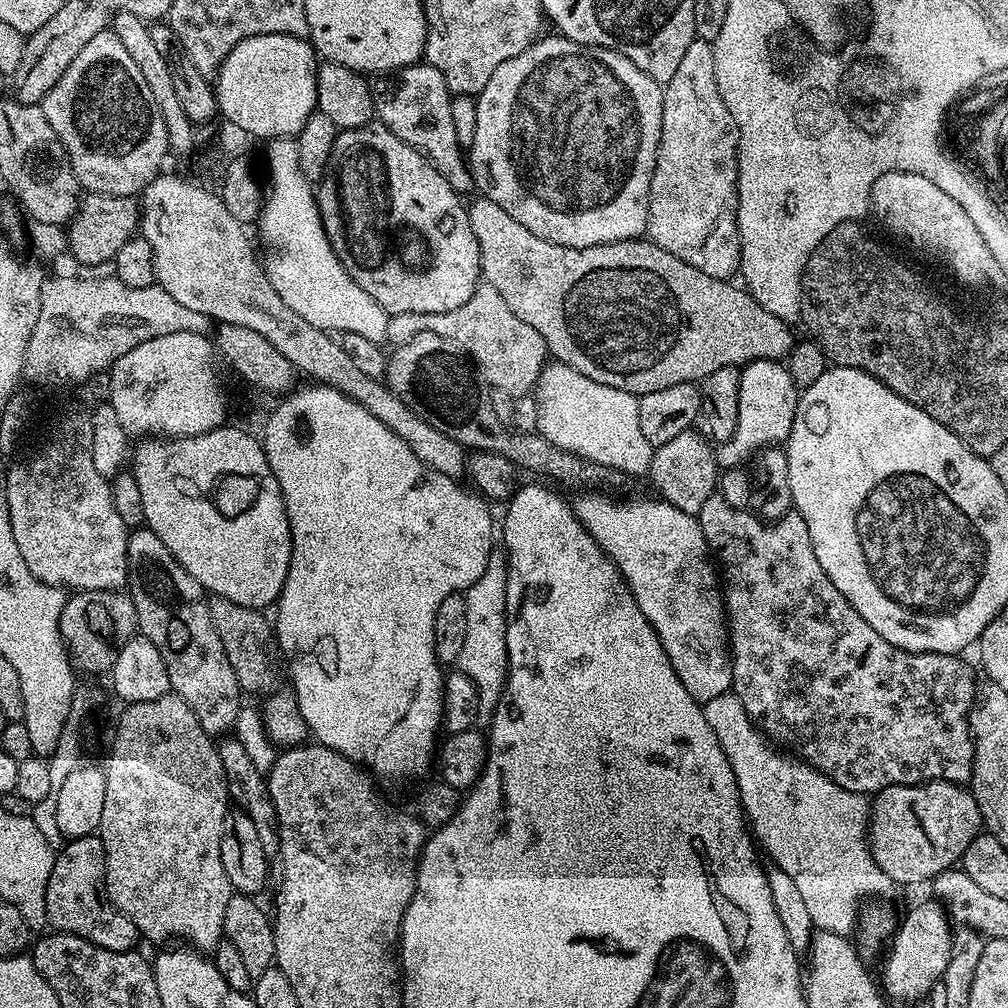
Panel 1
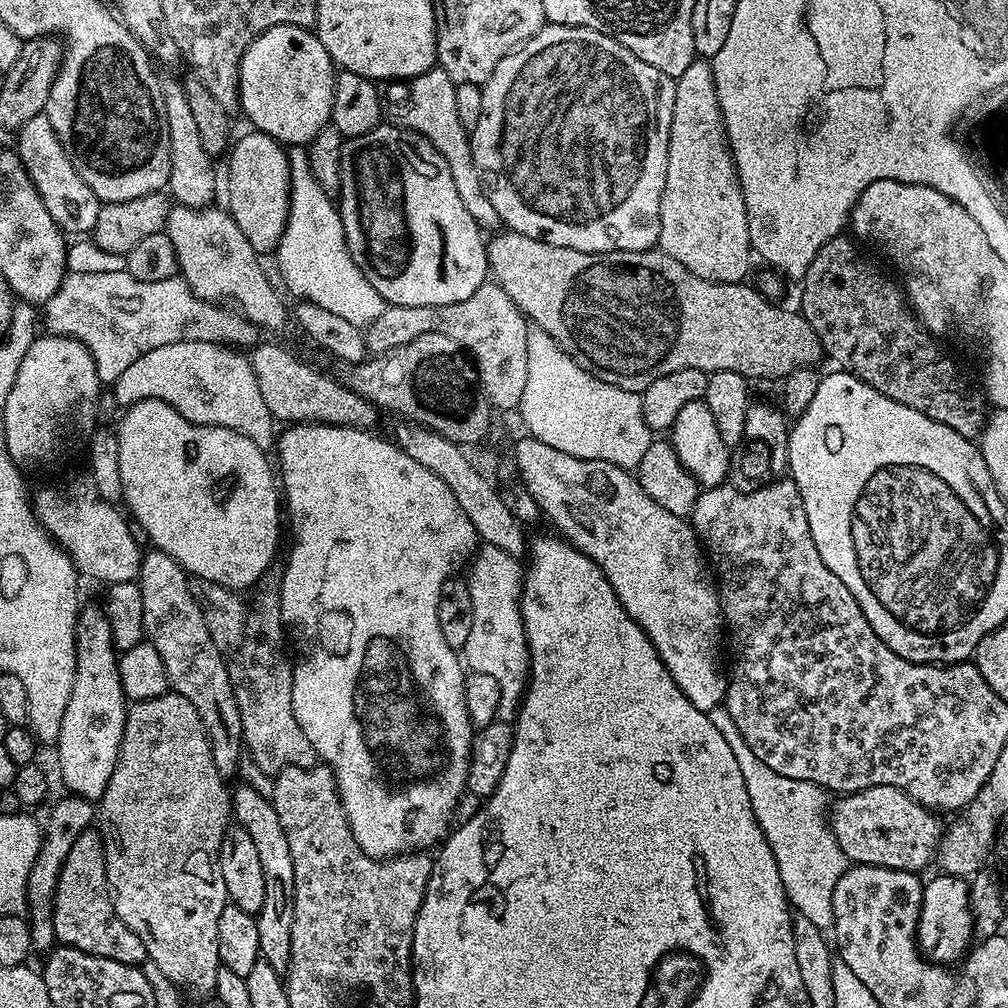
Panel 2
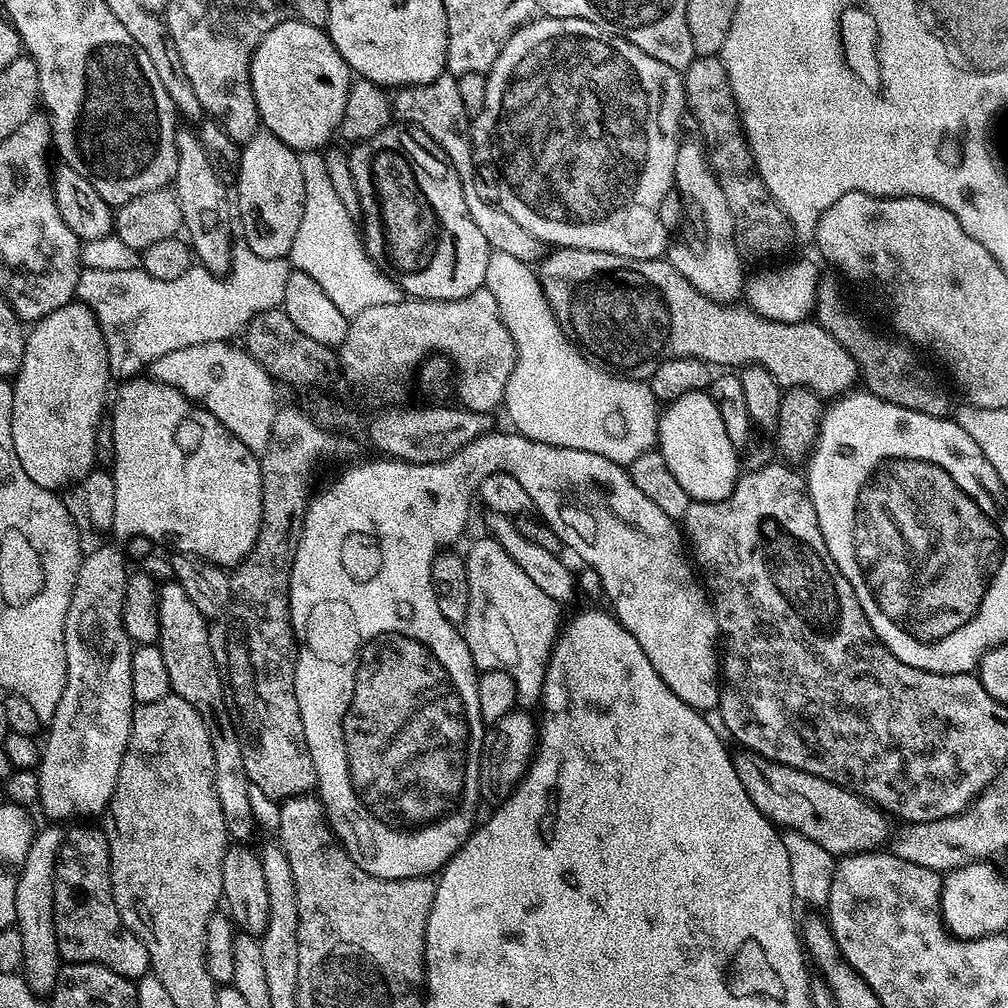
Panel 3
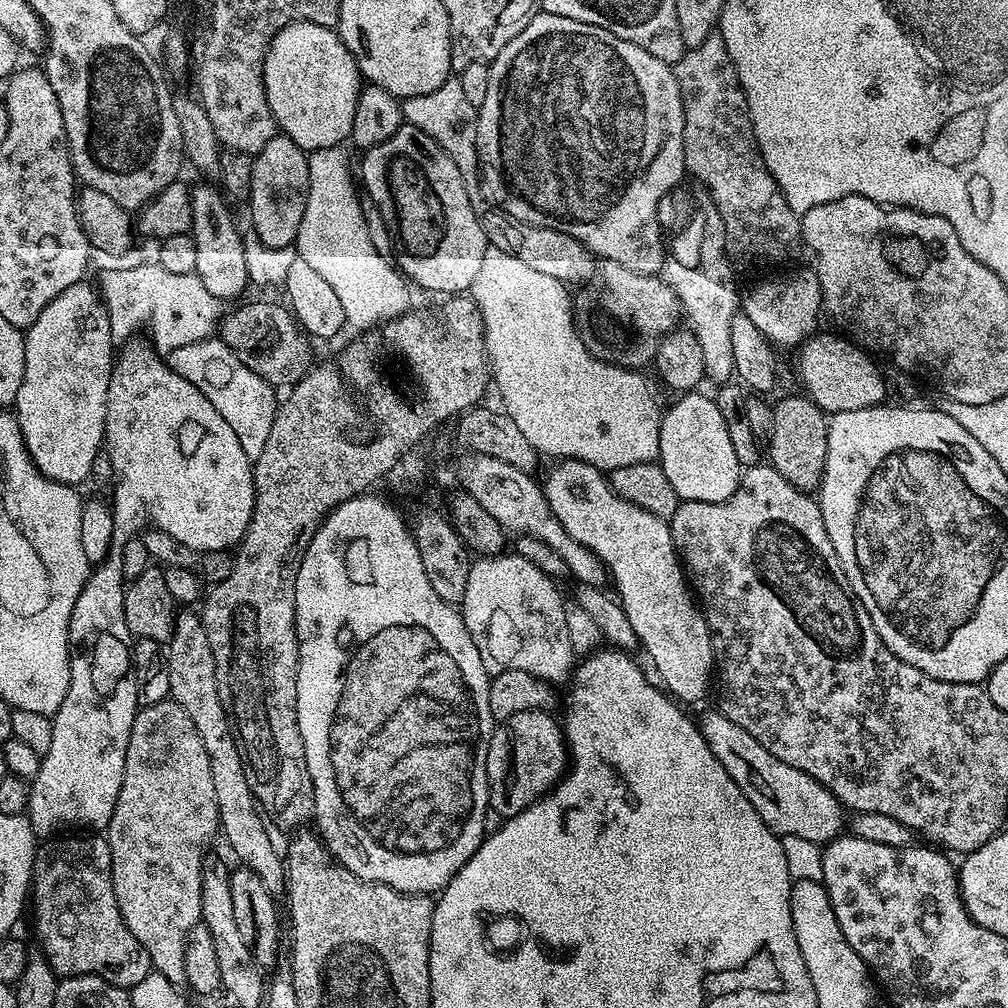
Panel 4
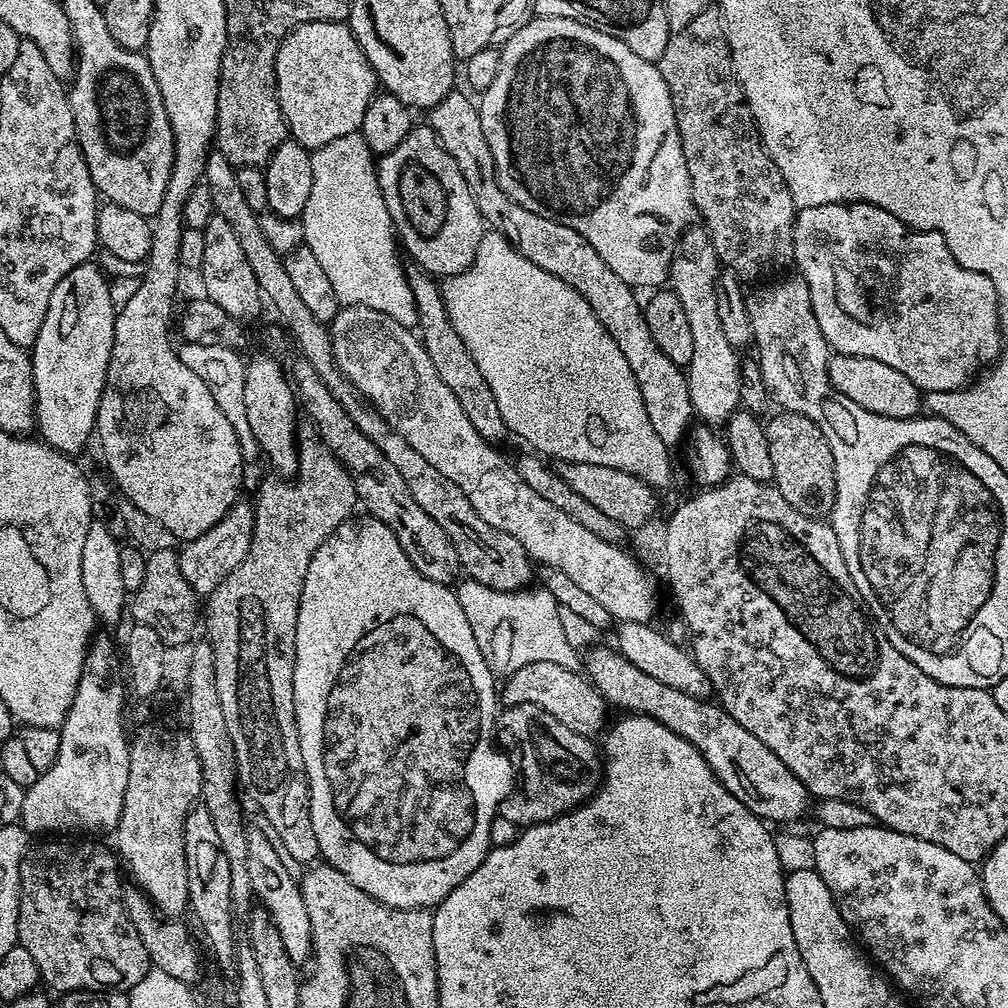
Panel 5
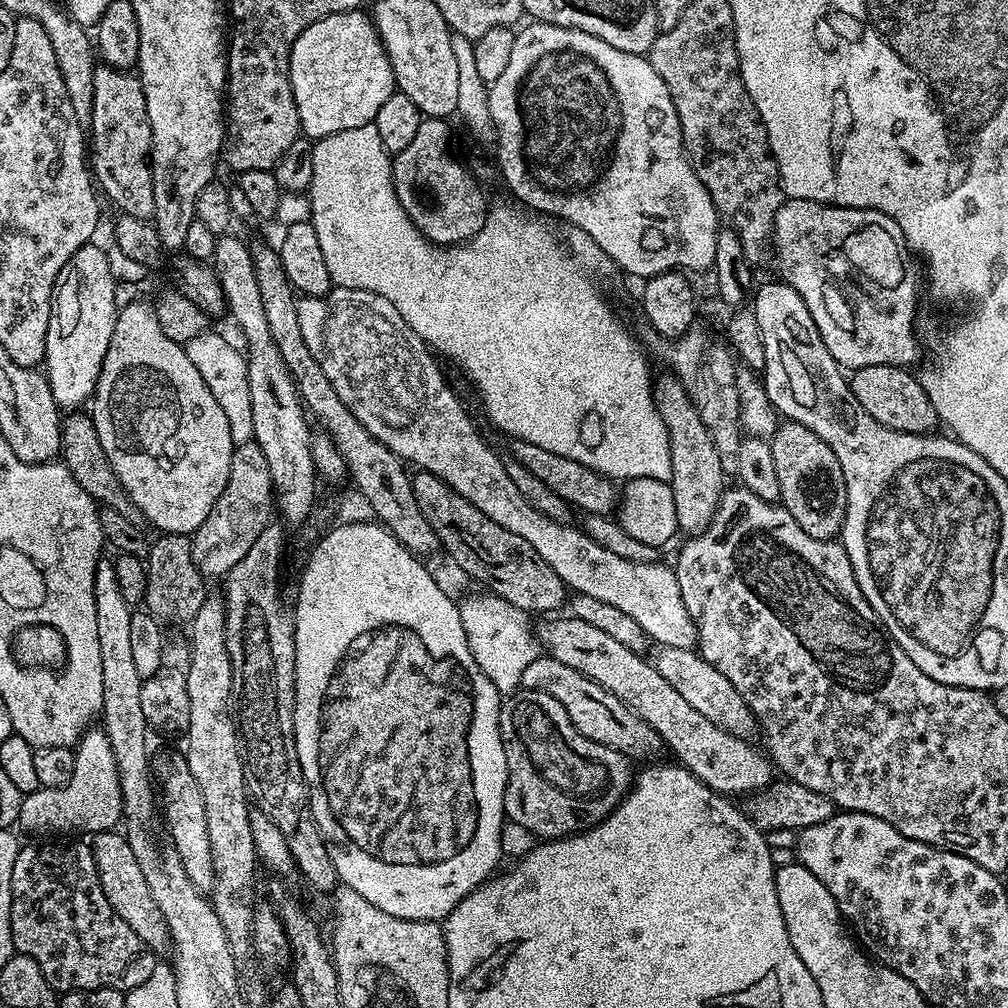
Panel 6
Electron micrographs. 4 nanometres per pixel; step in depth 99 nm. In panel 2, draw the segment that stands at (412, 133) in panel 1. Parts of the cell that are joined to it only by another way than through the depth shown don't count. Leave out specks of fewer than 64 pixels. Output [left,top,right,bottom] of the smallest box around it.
[403,66,502,229]

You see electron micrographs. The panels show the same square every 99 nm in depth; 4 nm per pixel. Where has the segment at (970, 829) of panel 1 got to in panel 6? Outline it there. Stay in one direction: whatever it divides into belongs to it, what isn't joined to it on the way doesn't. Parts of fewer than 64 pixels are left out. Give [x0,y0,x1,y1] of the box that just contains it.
[538,614,774,798]

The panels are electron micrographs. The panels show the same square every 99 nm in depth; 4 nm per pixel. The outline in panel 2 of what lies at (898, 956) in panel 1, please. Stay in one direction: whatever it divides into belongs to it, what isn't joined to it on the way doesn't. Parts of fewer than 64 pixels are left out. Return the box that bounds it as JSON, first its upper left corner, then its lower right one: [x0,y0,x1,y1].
[916,874,973,966]

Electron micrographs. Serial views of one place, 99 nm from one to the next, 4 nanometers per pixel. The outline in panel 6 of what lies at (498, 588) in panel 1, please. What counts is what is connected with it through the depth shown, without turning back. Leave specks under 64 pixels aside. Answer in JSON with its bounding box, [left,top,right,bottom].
[459,594,542,694]

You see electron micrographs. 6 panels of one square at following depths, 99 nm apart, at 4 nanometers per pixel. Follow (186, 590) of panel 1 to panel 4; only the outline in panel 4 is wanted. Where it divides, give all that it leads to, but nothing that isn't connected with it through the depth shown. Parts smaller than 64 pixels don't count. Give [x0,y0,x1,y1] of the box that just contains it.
[166,610,286,898]

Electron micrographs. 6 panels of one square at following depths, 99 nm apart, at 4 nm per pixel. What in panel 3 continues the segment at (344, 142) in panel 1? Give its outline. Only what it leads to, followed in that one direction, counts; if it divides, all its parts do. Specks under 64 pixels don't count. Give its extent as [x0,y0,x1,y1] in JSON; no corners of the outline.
[348,122,490,300]

